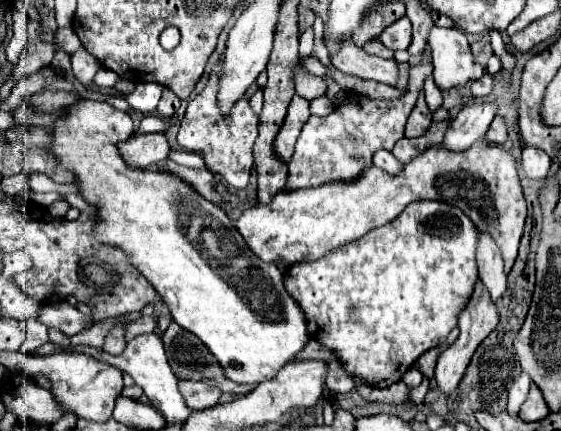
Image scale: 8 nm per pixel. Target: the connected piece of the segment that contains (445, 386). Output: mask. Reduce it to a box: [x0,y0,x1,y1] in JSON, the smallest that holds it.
[435,280,499,392]

